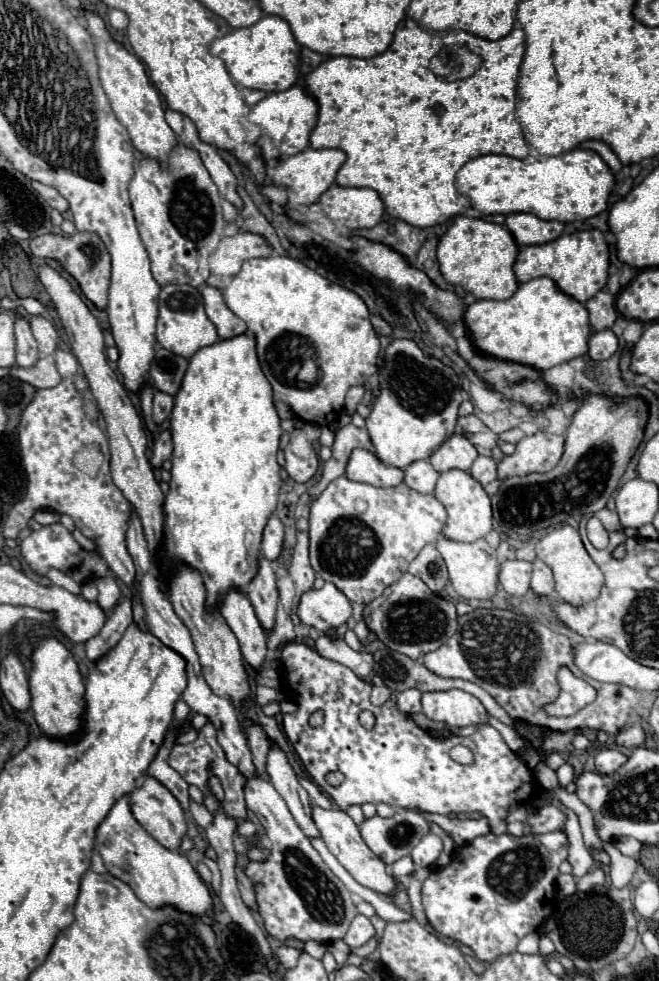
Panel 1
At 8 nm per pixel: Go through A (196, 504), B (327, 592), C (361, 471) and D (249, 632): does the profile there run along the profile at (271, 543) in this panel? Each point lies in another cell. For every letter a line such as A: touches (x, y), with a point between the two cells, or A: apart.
A: touches (262, 535)
B: apart
C: apart
D: apart

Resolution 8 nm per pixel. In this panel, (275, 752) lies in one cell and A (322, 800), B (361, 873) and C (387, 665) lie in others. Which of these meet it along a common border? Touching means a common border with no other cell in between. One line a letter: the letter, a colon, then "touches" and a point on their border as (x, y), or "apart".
A: touches (305, 789)
B: touches (313, 820)
C: apart

